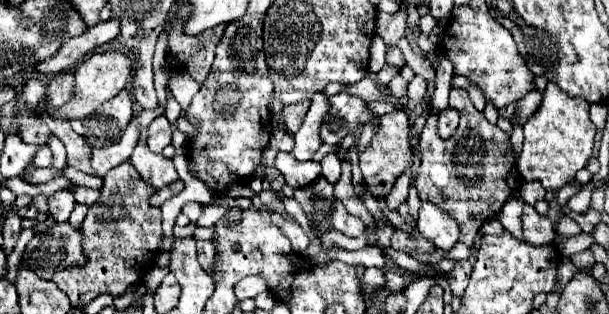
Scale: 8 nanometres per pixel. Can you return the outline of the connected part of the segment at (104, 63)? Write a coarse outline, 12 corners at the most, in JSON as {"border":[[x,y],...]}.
{"border":[[116,50],[78,64],[74,96],[48,116],[84,120],[128,88],[132,62]]}

